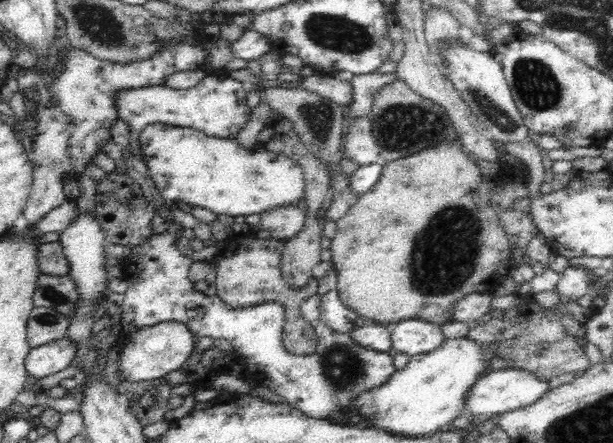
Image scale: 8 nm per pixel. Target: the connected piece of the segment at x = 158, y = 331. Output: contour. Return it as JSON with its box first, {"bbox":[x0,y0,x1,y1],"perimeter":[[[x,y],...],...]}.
{"bbox":[119,321,197,381],"perimeter":[[[162,321],[150,327],[140,327],[130,333],[119,351],[119,371],[126,381],[146,381],[164,378],[167,373],[175,373],[192,355],[197,339],[185,323]]]}

